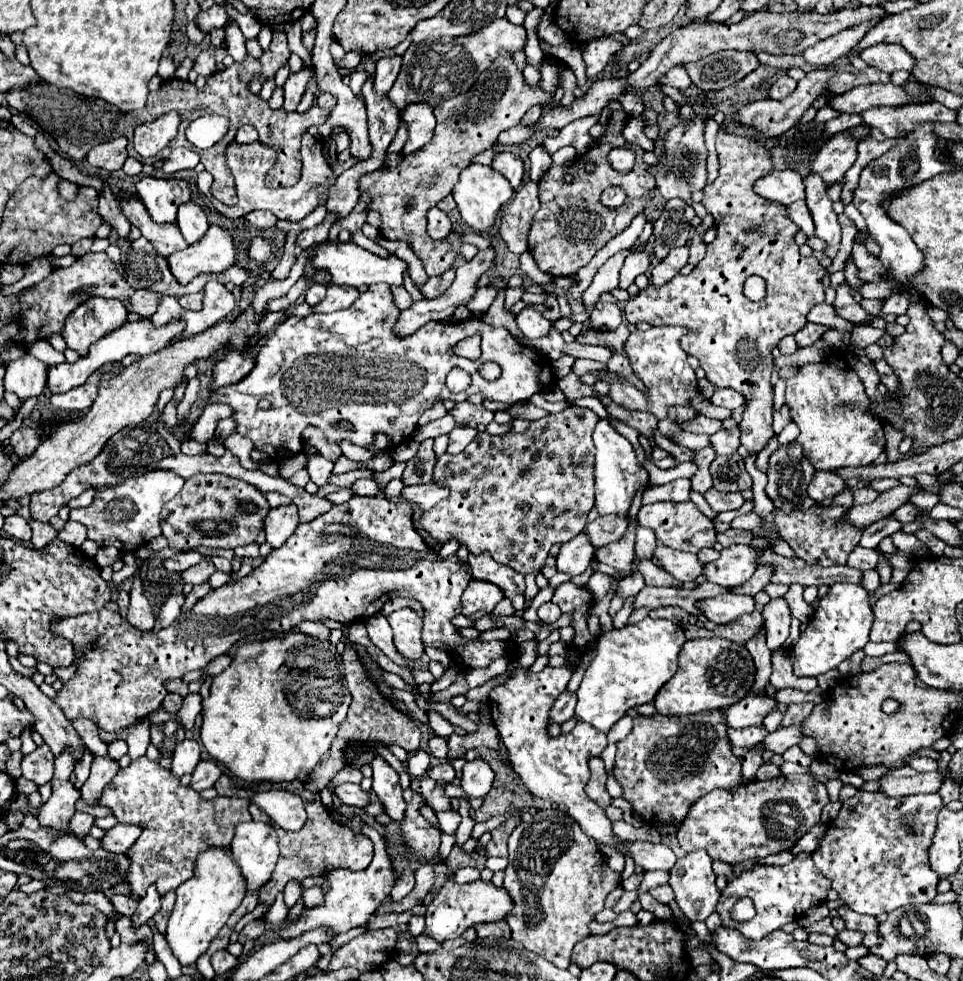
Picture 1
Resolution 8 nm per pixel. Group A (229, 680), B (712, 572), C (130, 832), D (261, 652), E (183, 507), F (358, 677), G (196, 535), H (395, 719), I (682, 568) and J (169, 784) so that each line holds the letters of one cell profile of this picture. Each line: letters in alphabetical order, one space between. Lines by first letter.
A D
B
C
E G
F H
I
J

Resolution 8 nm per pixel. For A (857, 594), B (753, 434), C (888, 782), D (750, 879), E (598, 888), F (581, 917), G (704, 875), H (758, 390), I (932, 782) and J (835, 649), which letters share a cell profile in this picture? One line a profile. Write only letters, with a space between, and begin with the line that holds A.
A J
B H
C I
D
E F
G

